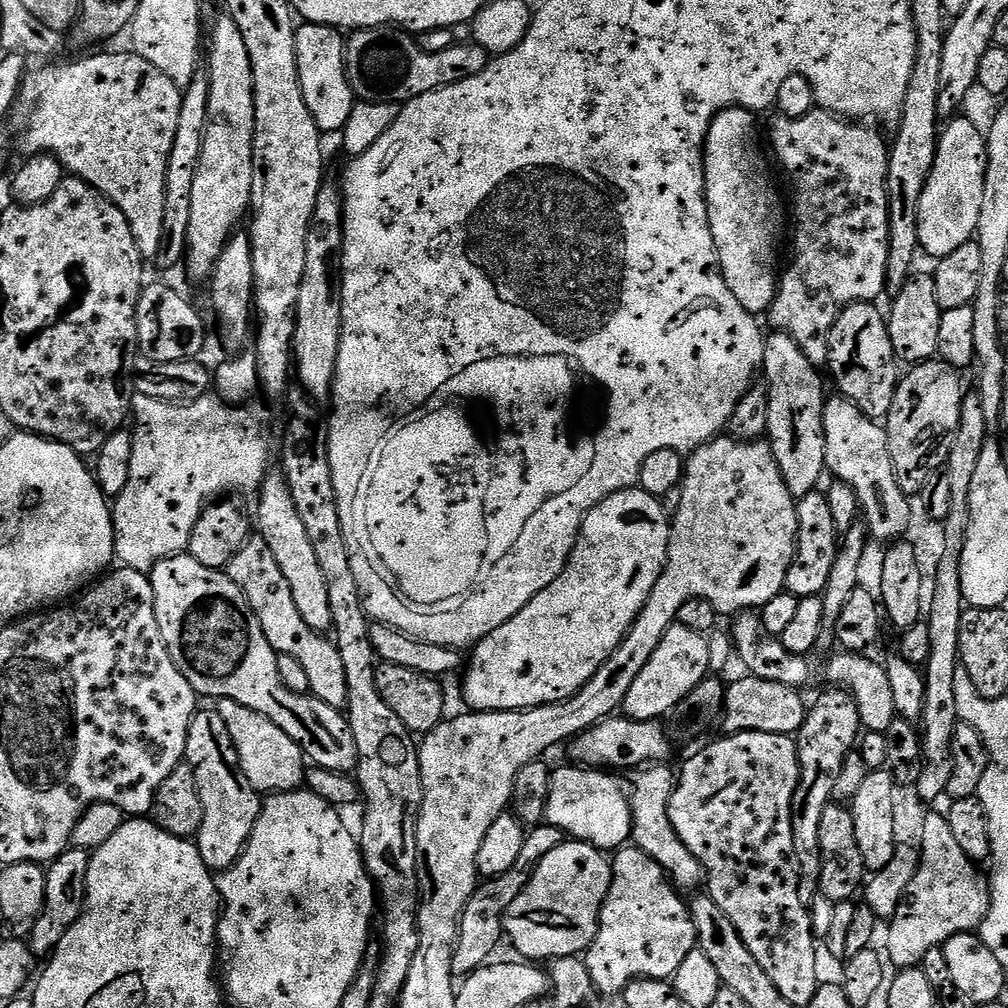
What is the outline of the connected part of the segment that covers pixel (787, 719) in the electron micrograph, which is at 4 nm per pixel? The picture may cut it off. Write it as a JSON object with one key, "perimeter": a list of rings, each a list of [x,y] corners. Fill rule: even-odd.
{"perimeter":[[[744,674],[741,680],[727,685],[724,694],[723,731],[728,734],[738,732],[769,732],[792,736],[804,725],[806,703],[795,687],[780,685],[778,682],[764,681],[753,675]]]}

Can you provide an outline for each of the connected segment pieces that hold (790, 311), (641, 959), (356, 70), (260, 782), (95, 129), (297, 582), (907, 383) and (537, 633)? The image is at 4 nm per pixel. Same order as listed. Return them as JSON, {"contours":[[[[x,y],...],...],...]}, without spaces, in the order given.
{"contours":[[[[813,110],[811,112],[806,113],[802,118],[794,118],[791,120],[789,116],[781,116],[777,115],[775,117],[776,121],[772,124],[772,148],[776,151],[776,160],[778,163],[784,167],[784,172],[788,175],[788,180],[792,183],[792,208],[790,204],[790,216],[796,219],[796,241],[792,244],[792,261],[787,264],[783,269],[782,275],[778,280],[778,287],[776,289],[776,297],[774,298],[774,302],[772,303],[772,307],[770,309],[770,317],[772,316],[772,328],[777,332],[784,332],[790,338],[794,338],[794,342],[798,342],[798,346],[802,346],[802,352],[806,354],[806,358],[810,358],[810,362],[817,366],[824,366],[828,363],[828,331],[832,329],[834,326],[834,322],[838,317],[842,314],[842,310],[846,310],[851,304],[866,304],[869,302],[879,301],[879,296],[882,297],[885,295],[886,289],[888,287],[888,243],[890,242],[890,206],[888,205],[888,153],[890,151],[889,141],[886,139],[883,140],[882,137],[879,136],[878,133],[875,132],[875,127],[869,126],[864,122],[853,122],[843,116],[835,116],[833,112],[826,112],[823,110]]],[[[625,846],[615,856],[611,861],[612,885],[600,911],[600,929],[583,957],[585,966],[590,970],[593,989],[597,993],[605,992],[608,996],[615,992],[616,995],[623,993],[633,980],[641,978],[671,981],[685,961],[686,954],[696,948],[696,931],[689,905],[668,879],[664,868],[635,846]]],[[[396,26],[353,31],[347,37],[344,53],[348,81],[356,100],[401,106],[422,94],[430,94],[430,90],[445,88],[454,82],[474,78],[474,74],[482,74],[489,59],[490,53],[475,42],[453,42],[446,50],[428,52],[411,31]]],[[[216,700],[214,710],[220,715],[222,722],[226,722],[226,730],[230,730],[230,738],[234,738],[234,750],[238,750],[242,774],[250,778],[250,786],[254,786],[257,792],[295,792],[305,783],[306,757],[294,738],[290,738],[290,734],[274,726],[270,718],[233,700]]],[[[125,50],[125,52],[104,52],[101,56],[88,56],[85,60],[76,60],[73,64],[54,64],[58,62],[52,62],[49,68],[40,68],[37,72],[29,71],[25,75],[22,85],[22,100],[26,103],[32,104],[32,113],[28,116],[28,129],[24,132],[24,148],[25,153],[28,154],[51,154],[64,165],[65,169],[73,177],[85,180],[92,188],[98,189],[105,196],[106,199],[112,200],[118,206],[118,210],[122,210],[122,214],[126,214],[126,222],[130,222],[130,230],[134,234],[134,242],[138,246],[141,256],[145,258],[155,258],[158,254],[158,250],[162,244],[162,218],[164,217],[164,211],[166,210],[166,166],[168,165],[168,159],[170,158],[170,150],[174,146],[174,134],[178,134],[178,110],[180,109],[180,98],[182,95],[182,89],[179,88],[174,82],[170,82],[170,78],[166,78],[166,74],[162,74],[162,70],[154,70],[154,66],[150,66],[150,62],[146,62],[146,58],[136,55],[131,50]]],[[[272,470],[264,477],[258,489],[260,501],[254,512],[255,531],[270,546],[274,559],[278,561],[278,570],[290,585],[290,594],[294,598],[294,606],[298,606],[298,614],[302,614],[302,622],[310,626],[310,630],[325,634],[332,631],[330,618],[330,597],[326,595],[326,577],[318,566],[318,558],[314,555],[314,546],[306,535],[306,525],[298,515],[298,506],[294,506],[294,498],[290,494],[288,480],[283,471]]],[[[933,358],[909,367],[900,377],[894,406],[890,406],[886,417],[886,431],[898,486],[909,498],[915,497],[915,492],[924,487],[925,491],[937,475],[935,472],[939,468],[941,471],[948,463],[950,446],[954,446],[954,438],[960,429],[962,402],[966,395],[960,376],[957,369]]],[[[638,486],[618,494],[610,494],[594,510],[586,514],[574,550],[558,578],[542,590],[506,626],[498,626],[494,634],[482,638],[471,649],[472,661],[464,676],[464,700],[477,712],[509,712],[519,708],[537,708],[569,700],[626,638],[630,626],[646,606],[650,590],[658,582],[668,561],[668,543],[672,537],[670,514],[657,497],[646,494]]]]}

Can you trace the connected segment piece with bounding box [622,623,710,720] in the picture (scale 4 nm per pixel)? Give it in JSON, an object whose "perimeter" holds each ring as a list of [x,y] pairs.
{"perimeter":[[[675,623],[664,632],[658,650],[650,654],[642,674],[634,678],[630,694],[624,699],[623,715],[630,720],[660,720],[667,717],[673,708],[694,690],[709,675],[710,650],[707,639],[686,626]]]}

